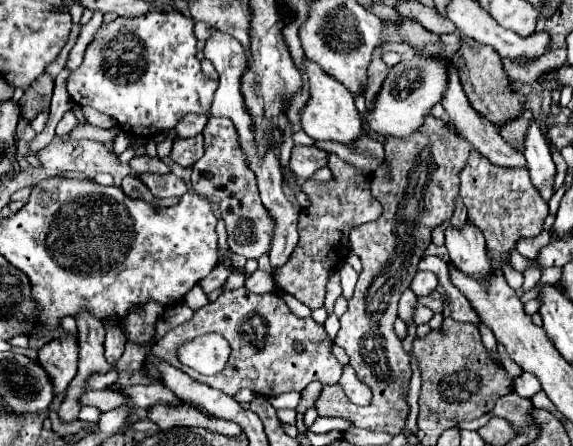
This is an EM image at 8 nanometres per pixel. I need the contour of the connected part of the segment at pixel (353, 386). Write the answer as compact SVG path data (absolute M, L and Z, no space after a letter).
M350 364L344 366L344 372L342 372L342 378L338 380L338 384L346 390L346 396L348 396L354 404L358 404L358 406L370 404L370 388L356 378L354 368L352 368Z

